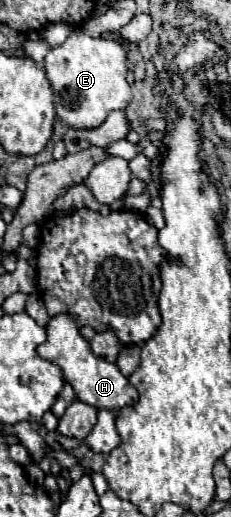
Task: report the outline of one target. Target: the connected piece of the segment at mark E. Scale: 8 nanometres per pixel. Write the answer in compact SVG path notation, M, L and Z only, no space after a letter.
M71 32L61 46L51 48L45 56L45 74L53 88L53 104L59 120L75 130L91 130L103 124L109 112L127 108L133 96L125 80L125 60L127 56L119 42L91 38L83 32Z

